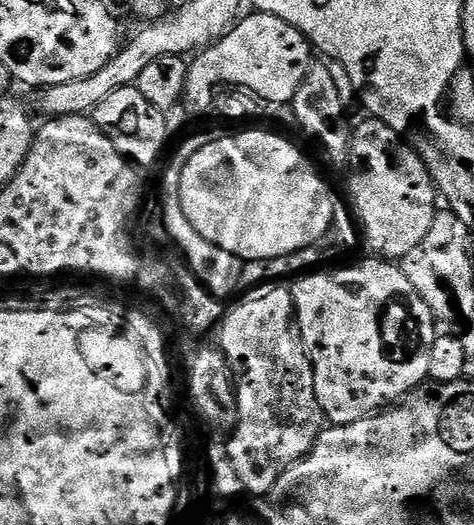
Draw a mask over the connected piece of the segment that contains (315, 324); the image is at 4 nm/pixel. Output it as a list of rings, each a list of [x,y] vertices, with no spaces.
[[[369,258],[331,272],[314,270],[293,281],[294,311],[314,371],[314,393],[331,425],[351,424],[423,387],[436,335],[436,317],[397,263]]]

